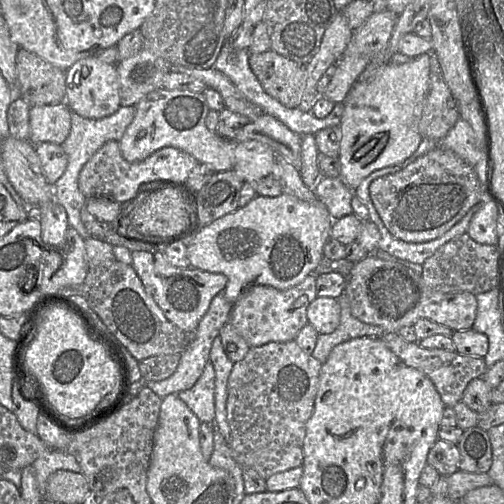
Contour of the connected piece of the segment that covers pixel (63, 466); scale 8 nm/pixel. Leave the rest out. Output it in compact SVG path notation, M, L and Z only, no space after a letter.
M51 450L40 456L33 464L33 469L42 495L47 496L48 479L57 470L69 470L81 473L77 456L60 450Z

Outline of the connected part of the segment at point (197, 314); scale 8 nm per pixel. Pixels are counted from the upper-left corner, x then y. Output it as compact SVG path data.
M133 251L132 266L141 279L146 292L154 299L168 320L188 335L193 335L206 314L212 299L223 293L228 279L224 274L196 268L180 268L171 265L164 251Z

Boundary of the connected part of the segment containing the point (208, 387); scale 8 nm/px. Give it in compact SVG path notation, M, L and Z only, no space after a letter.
M211 361L206 363L195 385L177 395L201 423L213 423L215 420L215 370Z

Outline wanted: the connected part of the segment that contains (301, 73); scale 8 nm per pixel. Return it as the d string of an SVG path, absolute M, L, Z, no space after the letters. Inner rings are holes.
M272 50L251 54L249 65L264 91L288 108L297 108L305 90L305 66Z

